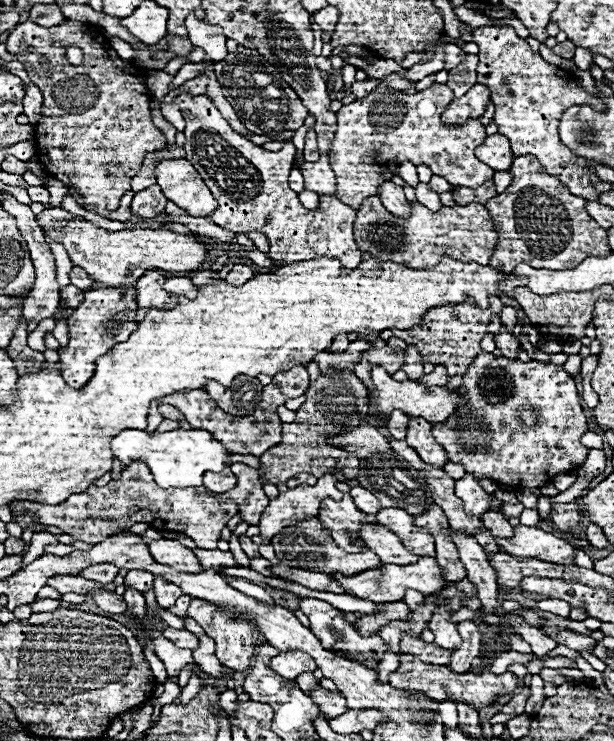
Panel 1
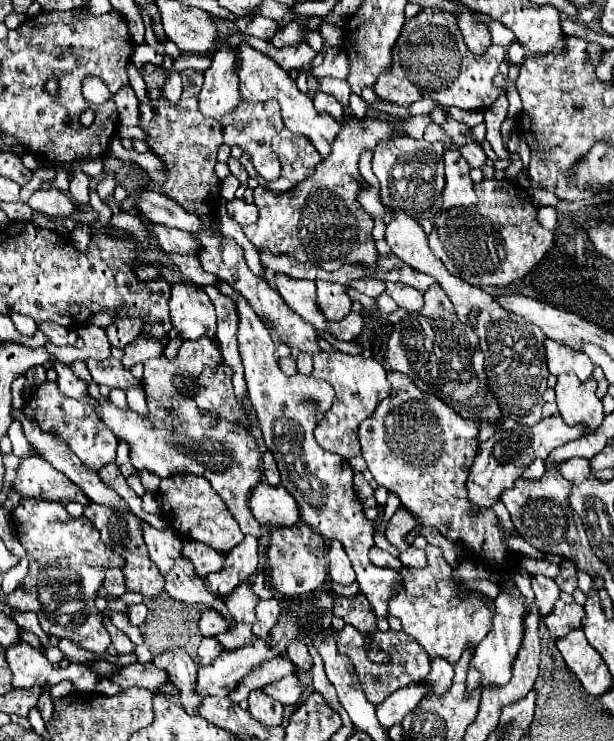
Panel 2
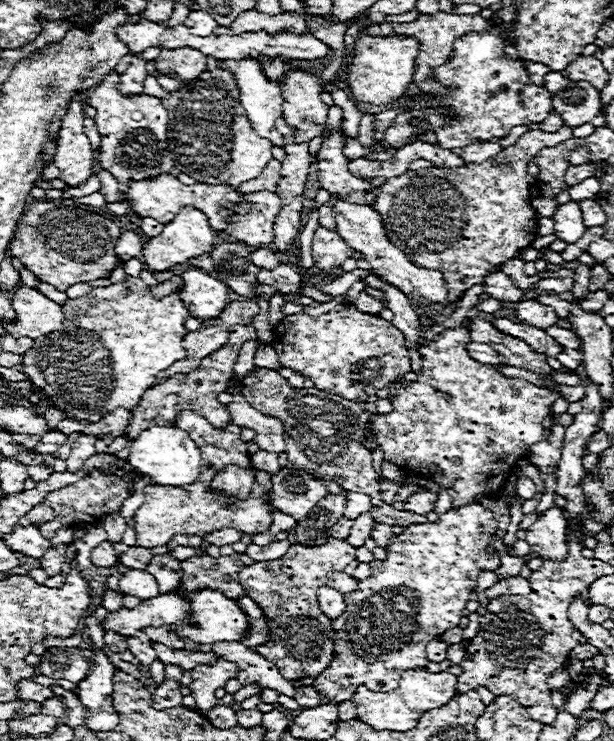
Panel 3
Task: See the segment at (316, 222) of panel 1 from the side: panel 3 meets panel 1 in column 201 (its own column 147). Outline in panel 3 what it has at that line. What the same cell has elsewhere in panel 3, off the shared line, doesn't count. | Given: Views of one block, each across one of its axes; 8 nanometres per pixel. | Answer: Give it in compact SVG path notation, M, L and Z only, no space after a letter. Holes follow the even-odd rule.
M110 72L102 82L90 92L88 104L96 108L96 126L102 136L100 144L100 164L108 170L118 182L120 190L126 196L126 186L130 180L140 180L144 176L170 172L174 168L172 152L168 150L168 112L156 97L138 94L122 96L118 92L120 74Z

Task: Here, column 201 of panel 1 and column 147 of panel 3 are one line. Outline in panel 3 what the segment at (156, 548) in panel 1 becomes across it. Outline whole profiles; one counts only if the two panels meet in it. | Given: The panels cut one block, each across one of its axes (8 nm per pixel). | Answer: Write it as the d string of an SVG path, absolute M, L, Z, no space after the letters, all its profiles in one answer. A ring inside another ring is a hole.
M170 552L160 554L160 556L152 556L146 570L156 576L160 594L170 594L170 592L176 592L180 588L180 582L182 582L180 564L182 562L176 560Z

